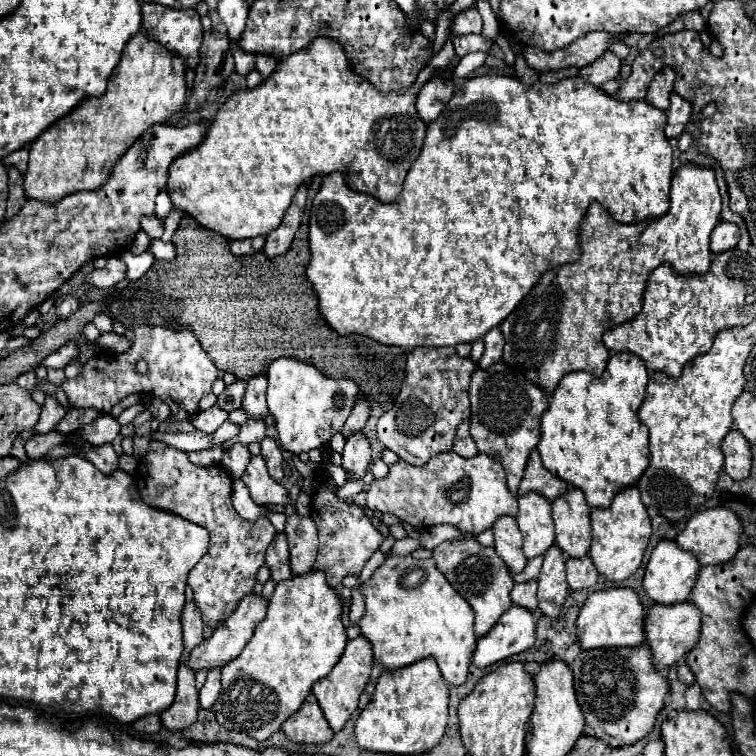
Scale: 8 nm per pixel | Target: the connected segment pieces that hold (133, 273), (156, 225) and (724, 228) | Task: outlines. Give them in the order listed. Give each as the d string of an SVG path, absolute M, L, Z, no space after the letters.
M123 252L123 260L127 264L127 280L129 282L135 282L139 280L147 268L151 268L151 264L155 262L155 258L151 258L151 254L133 254L133 252Z
M145 218L141 222L141 230L145 230L150 239L160 239L163 234L163 224L157 218Z
M719 222L711 234L711 252L719 254L723 250L735 248L739 242L739 226L731 222Z

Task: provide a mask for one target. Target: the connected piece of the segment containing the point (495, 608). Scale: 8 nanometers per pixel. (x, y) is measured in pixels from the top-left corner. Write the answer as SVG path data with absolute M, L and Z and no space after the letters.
M471 534L439 544L437 548L433 548L433 558L437 562L437 568L451 582L451 586L471 604L475 612L475 634L477 636L487 634L497 624L501 614L511 606L509 592L515 586L515 582L505 562L497 556L493 548L481 546L477 538Z

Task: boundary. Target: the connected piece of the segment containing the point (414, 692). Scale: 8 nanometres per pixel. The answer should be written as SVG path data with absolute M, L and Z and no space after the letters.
M425 658L399 670L385 670L375 686L373 698L355 720L359 748L389 754L423 754L439 744L447 726L449 688L435 658Z

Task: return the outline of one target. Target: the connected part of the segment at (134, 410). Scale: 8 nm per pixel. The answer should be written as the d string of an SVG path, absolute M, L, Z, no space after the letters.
M138 403L134 406L131 406L125 409L117 418L117 421L120 425L126 425L132 423L134 418L141 413L142 411L146 410L147 407L141 403Z

